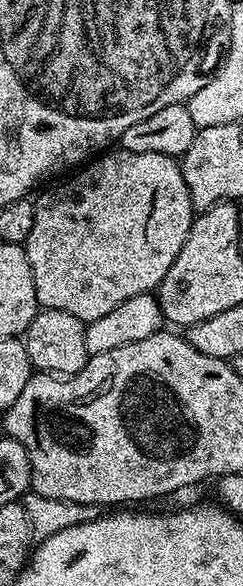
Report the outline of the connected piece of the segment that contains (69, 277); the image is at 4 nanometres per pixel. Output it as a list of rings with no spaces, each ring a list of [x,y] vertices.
[[[108,150],[97,155],[95,159],[85,163],[79,171],[72,174],[77,174],[77,176],[69,175],[67,177],[69,180],[65,184],[60,184],[57,188],[52,188],[49,192],[41,194],[40,200],[35,201],[34,227],[30,230],[30,238],[26,238],[23,245],[26,250],[26,258],[30,258],[30,274],[34,274],[34,294],[37,305],[41,309],[66,310],[66,314],[74,314],[74,318],[81,320],[85,326],[94,323],[98,318],[106,318],[106,314],[110,314],[110,310],[118,310],[118,306],[122,306],[122,302],[126,302],[126,298],[134,298],[138,294],[155,293],[160,287],[162,278],[166,278],[166,270],[170,270],[170,266],[174,266],[174,258],[178,258],[178,254],[182,250],[182,242],[186,242],[186,234],[190,234],[190,226],[194,219],[190,190],[186,190],[182,170],[173,157],[162,154],[138,154],[123,150],[112,151]]]

